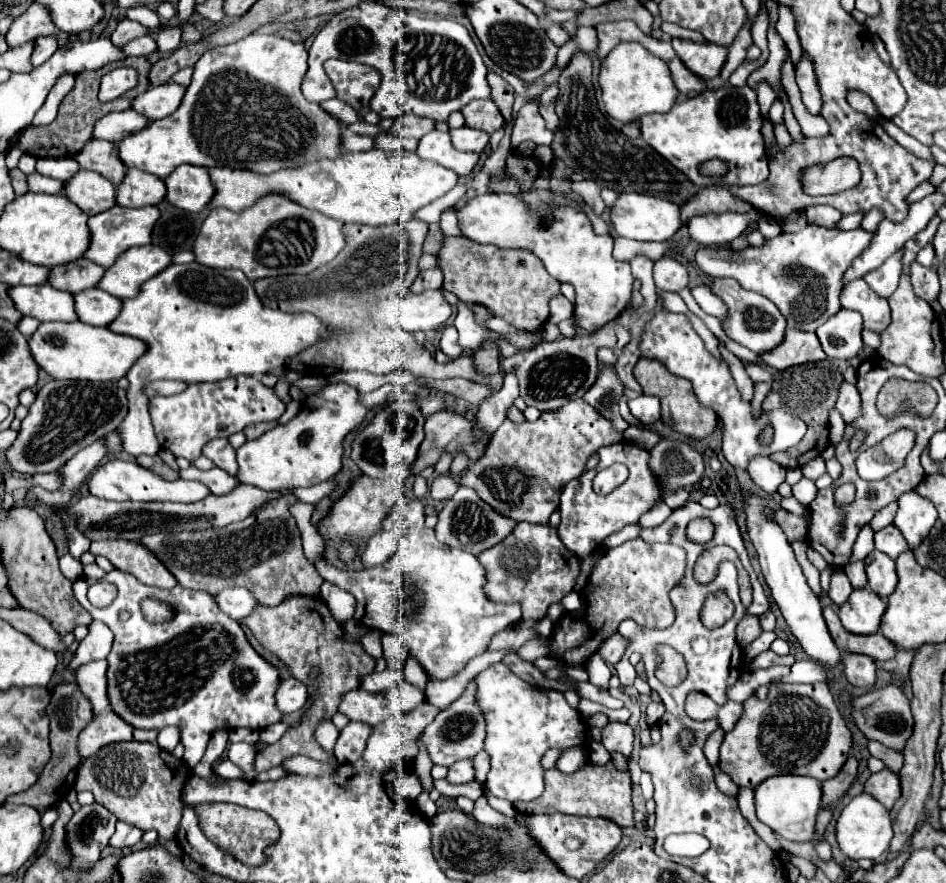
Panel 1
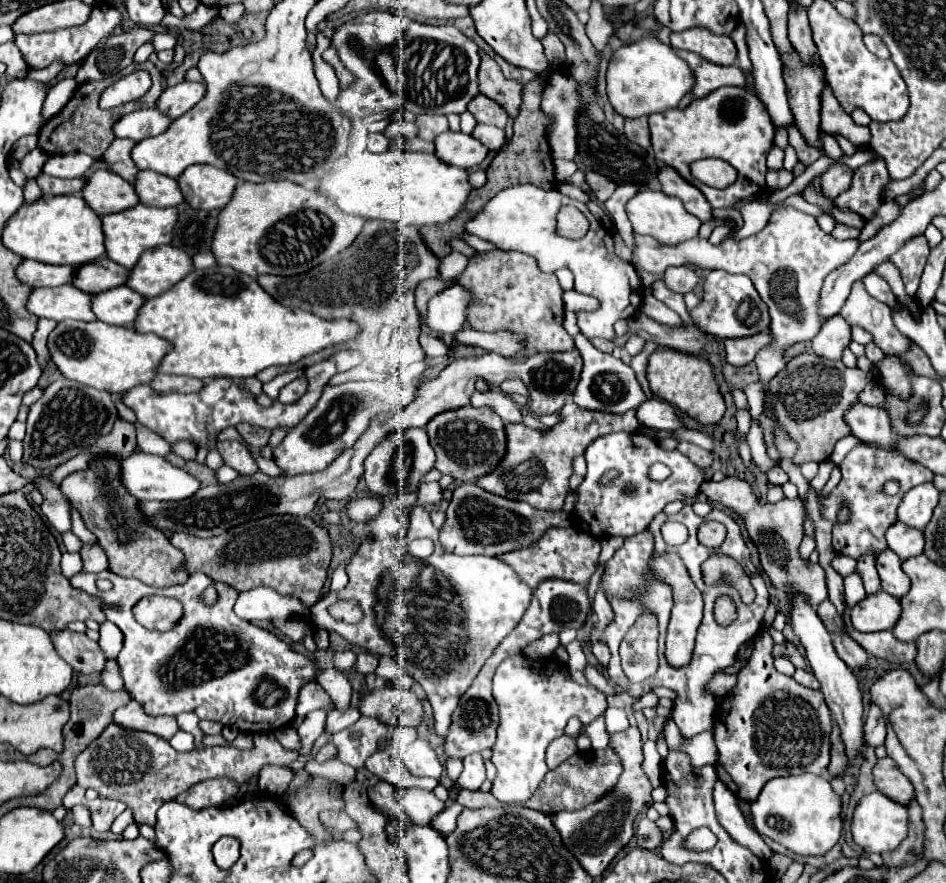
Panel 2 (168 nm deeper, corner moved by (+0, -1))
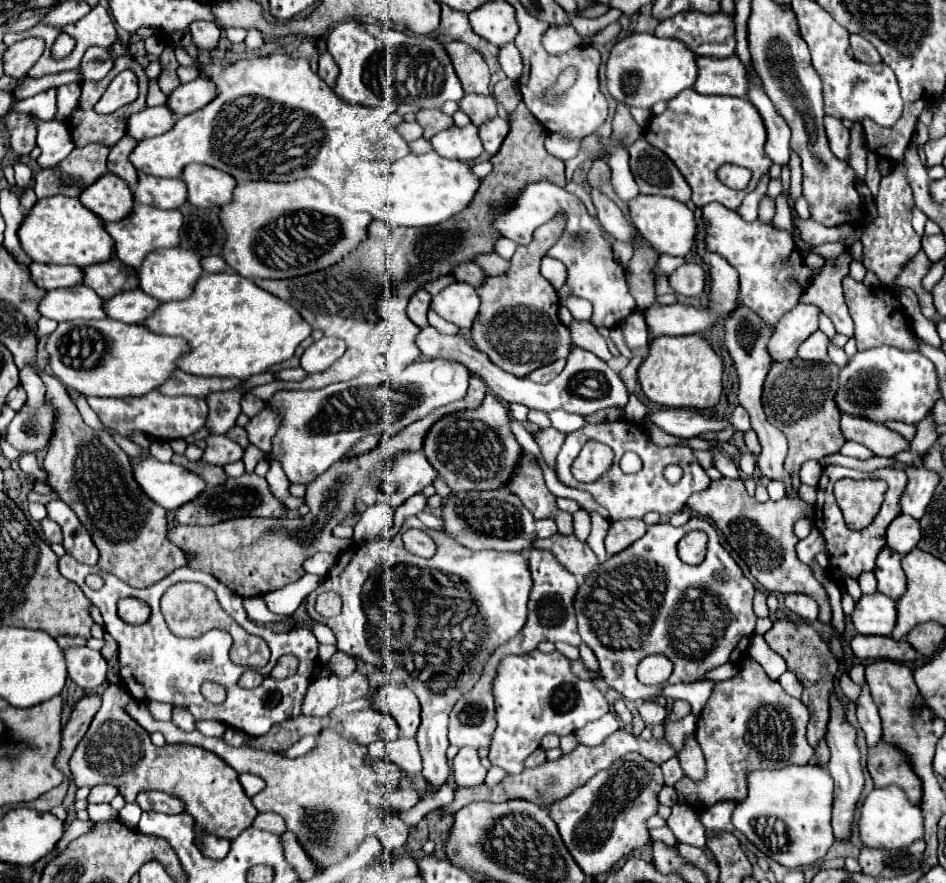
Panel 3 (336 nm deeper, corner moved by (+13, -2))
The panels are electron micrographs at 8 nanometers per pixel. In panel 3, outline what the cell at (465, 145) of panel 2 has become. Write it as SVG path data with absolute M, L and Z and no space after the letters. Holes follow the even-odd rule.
M472 123L466 127L450 127L440 131L430 139L430 143L440 157L458 161L472 161L484 151L478 137L478 127Z

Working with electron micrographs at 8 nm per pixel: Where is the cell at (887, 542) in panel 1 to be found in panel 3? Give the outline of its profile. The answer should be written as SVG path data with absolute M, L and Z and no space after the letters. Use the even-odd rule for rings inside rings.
M898 515L886 529L886 545L900 555L906 555L920 541L920 525L912 517Z

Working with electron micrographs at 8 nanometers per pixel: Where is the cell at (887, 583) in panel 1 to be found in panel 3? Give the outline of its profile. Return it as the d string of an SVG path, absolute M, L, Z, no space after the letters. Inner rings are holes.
M884 547L880 551L874 575L878 581L878 593L888 595L896 601L906 591L906 575L900 567L900 555L894 553L890 547Z

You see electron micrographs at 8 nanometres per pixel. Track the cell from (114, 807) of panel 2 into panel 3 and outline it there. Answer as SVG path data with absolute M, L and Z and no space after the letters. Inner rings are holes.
M98 785L92 787L90 795L88 795L88 803L110 803L114 797L118 795L118 789L114 789L114 785Z

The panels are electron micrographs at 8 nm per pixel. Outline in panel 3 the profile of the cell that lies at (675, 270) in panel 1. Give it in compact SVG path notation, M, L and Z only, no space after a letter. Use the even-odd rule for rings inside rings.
M684 263L668 277L670 287L678 295L698 295L704 289L704 271L700 265Z

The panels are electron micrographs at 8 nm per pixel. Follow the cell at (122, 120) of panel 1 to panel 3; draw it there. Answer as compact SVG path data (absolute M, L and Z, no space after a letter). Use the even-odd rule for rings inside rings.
M166 105L146 107L144 111L134 113L128 119L126 135L140 141L140 139L148 139L148 137L156 137L156 135L166 133L168 129L174 127L174 123L176 123L176 119L170 113L170 109L166 109Z

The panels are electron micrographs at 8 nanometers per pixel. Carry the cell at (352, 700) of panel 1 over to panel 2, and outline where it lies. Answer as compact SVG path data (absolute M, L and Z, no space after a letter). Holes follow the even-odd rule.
M385 686L363 696L359 710L365 716L379 718L389 728L417 728L425 720L423 702L411 690L403 690L397 686Z

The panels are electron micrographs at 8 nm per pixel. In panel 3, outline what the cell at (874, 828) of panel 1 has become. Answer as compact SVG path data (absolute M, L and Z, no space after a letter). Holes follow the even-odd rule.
M882 787L874 789L860 807L860 819L858 819L858 835L864 847L872 849L900 849L910 845L912 841L920 839L924 835L922 831L922 813L920 807L912 805L906 799L906 793L898 787Z

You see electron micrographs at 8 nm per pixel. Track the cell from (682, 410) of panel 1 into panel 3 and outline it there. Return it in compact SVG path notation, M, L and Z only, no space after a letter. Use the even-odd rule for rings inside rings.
M696 335L656 337L650 343L648 357L638 369L638 383L642 385L644 395L658 405L712 409L722 393L722 359Z

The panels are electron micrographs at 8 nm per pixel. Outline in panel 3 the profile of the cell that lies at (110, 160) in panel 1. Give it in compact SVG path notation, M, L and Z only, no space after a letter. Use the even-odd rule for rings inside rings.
M124 135L114 147L110 147L110 155L108 155L108 171L118 175L120 179L124 179L130 189L134 189L134 185L138 181L138 171L128 161L128 155L134 149L134 145L136 145L136 139Z

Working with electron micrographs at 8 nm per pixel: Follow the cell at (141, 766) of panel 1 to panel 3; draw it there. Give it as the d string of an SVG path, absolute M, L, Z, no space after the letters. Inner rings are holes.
M122 683L106 687L102 707L70 757L76 787L110 783L118 787L118 793L122 793L126 803L136 803L136 797L142 791L166 791L176 795L186 803L186 811L196 817L196 835L204 829L231 841L251 826L258 811L250 797L246 797L238 773L224 759L202 747L152 745L150 735L124 713L126 701L130 701L130 693Z

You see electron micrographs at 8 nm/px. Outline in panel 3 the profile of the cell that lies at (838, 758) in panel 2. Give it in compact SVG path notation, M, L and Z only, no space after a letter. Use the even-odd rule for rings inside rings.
M776 619L774 627L764 635L768 647L776 653L780 653L792 673L798 675L798 679L804 685L802 701L810 709L810 725L808 725L808 743L816 747L824 735L826 735L826 723L828 723L828 693L834 687L834 675L838 671L838 659L830 653L826 643L818 637L818 633L806 625L806 623L792 623L786 619Z

